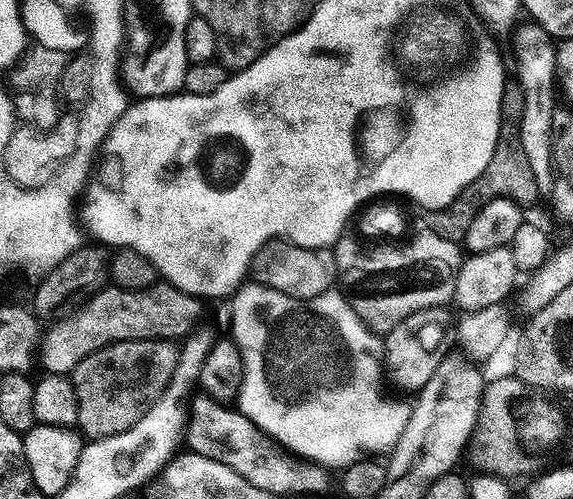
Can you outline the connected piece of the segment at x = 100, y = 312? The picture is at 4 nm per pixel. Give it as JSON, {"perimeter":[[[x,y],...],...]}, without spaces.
{"perimeter":[[[155,281],[147,287],[107,285],[90,296],[81,307],[55,319],[45,328],[40,343],[40,363],[52,375],[69,376],[84,357],[110,343],[129,339],[169,339],[178,341],[202,319],[203,300],[176,289],[171,283]]]}

